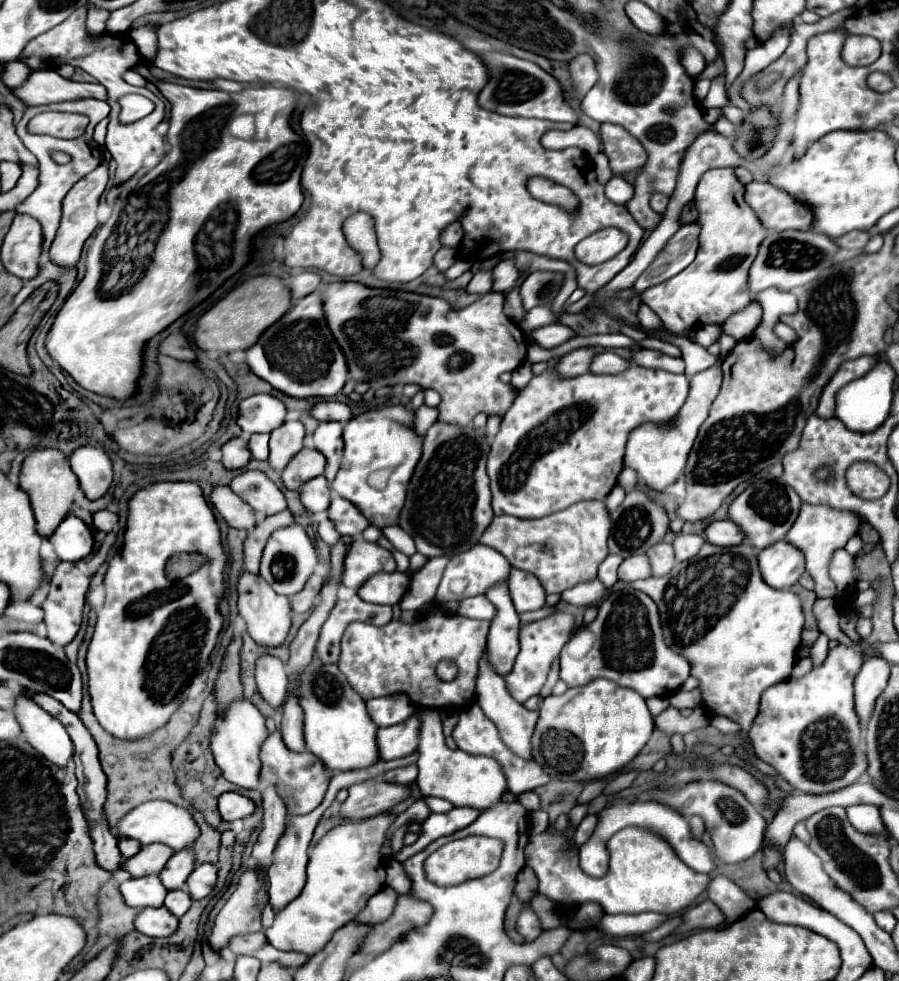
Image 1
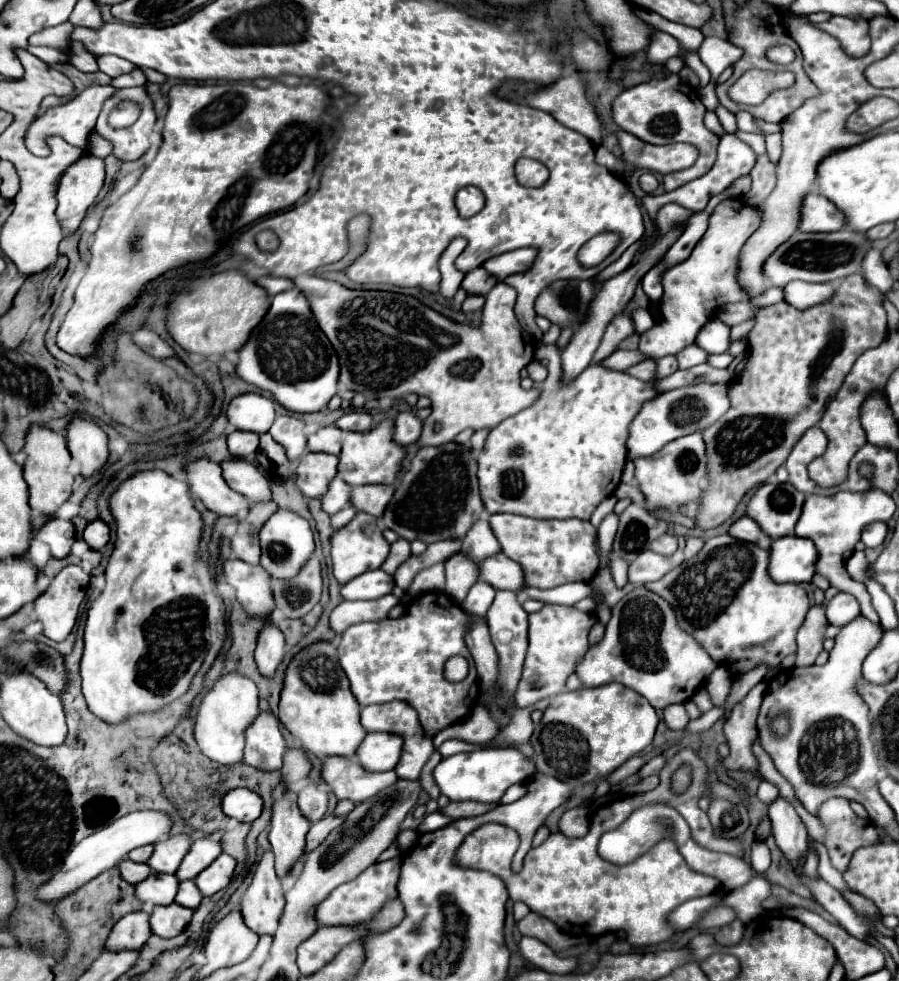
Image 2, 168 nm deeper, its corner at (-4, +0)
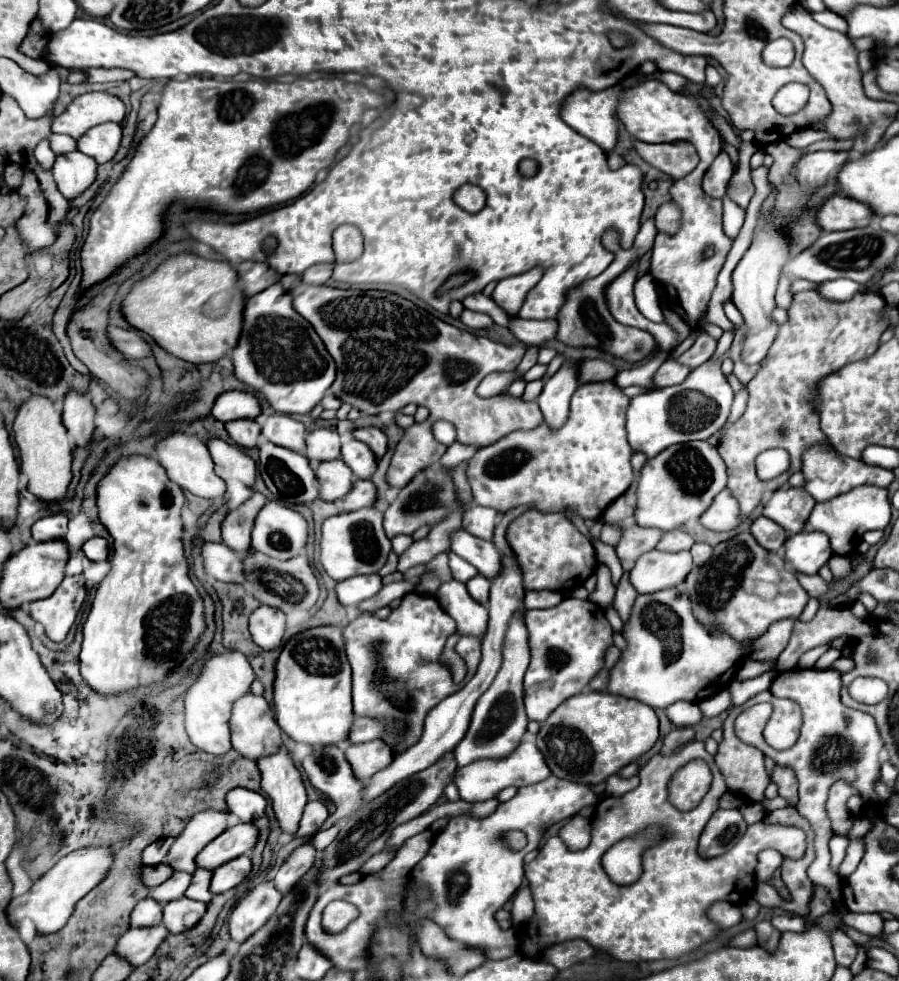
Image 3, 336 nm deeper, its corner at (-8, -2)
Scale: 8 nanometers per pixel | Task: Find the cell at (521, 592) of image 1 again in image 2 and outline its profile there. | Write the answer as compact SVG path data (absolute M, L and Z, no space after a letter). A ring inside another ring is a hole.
M496 553L480 561L480 579L490 583L494 589L522 591L526 587L520 565L512 563L504 553Z

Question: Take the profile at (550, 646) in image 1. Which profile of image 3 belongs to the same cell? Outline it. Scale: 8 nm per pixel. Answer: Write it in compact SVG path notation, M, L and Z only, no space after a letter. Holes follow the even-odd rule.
M574 597L550 609L526 611L524 621L532 651L530 667L524 677L524 705L528 719L542 723L562 701L580 693L592 675L604 667L604 653L612 645L612 627L600 605Z

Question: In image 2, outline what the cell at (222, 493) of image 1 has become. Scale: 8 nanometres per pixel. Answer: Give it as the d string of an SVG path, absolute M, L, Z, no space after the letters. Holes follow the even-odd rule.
M206 457L188 461L184 465L184 475L186 475L186 483L190 485L190 493L198 497L216 515L234 517L246 513L248 505L244 503L240 493L232 491L224 483L218 463Z

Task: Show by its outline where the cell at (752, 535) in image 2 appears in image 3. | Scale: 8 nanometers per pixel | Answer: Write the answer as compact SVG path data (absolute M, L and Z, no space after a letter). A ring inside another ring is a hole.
M758 517L752 521L750 525L750 533L754 535L754 539L768 551L780 551L784 541L786 541L786 531L776 525L774 521L766 519L766 517Z

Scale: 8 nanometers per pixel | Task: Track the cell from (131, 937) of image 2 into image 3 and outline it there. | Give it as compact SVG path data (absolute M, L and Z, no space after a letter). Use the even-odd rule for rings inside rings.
M146 897L142 899L136 909L132 911L132 917L130 917L130 927L144 927L144 925L160 925L162 921L162 907Z

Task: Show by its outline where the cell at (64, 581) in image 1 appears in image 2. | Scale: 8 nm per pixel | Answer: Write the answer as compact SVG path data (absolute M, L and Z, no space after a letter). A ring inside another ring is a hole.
M68 565L64 567L56 577L54 581L50 583L50 587L34 601L34 615L38 621L42 621L44 625L44 635L52 641L64 641L74 623L76 623L76 617L78 617L78 609L80 609L80 603L86 595L86 589L88 589L88 579L90 575L82 571L82 567L78 565Z

